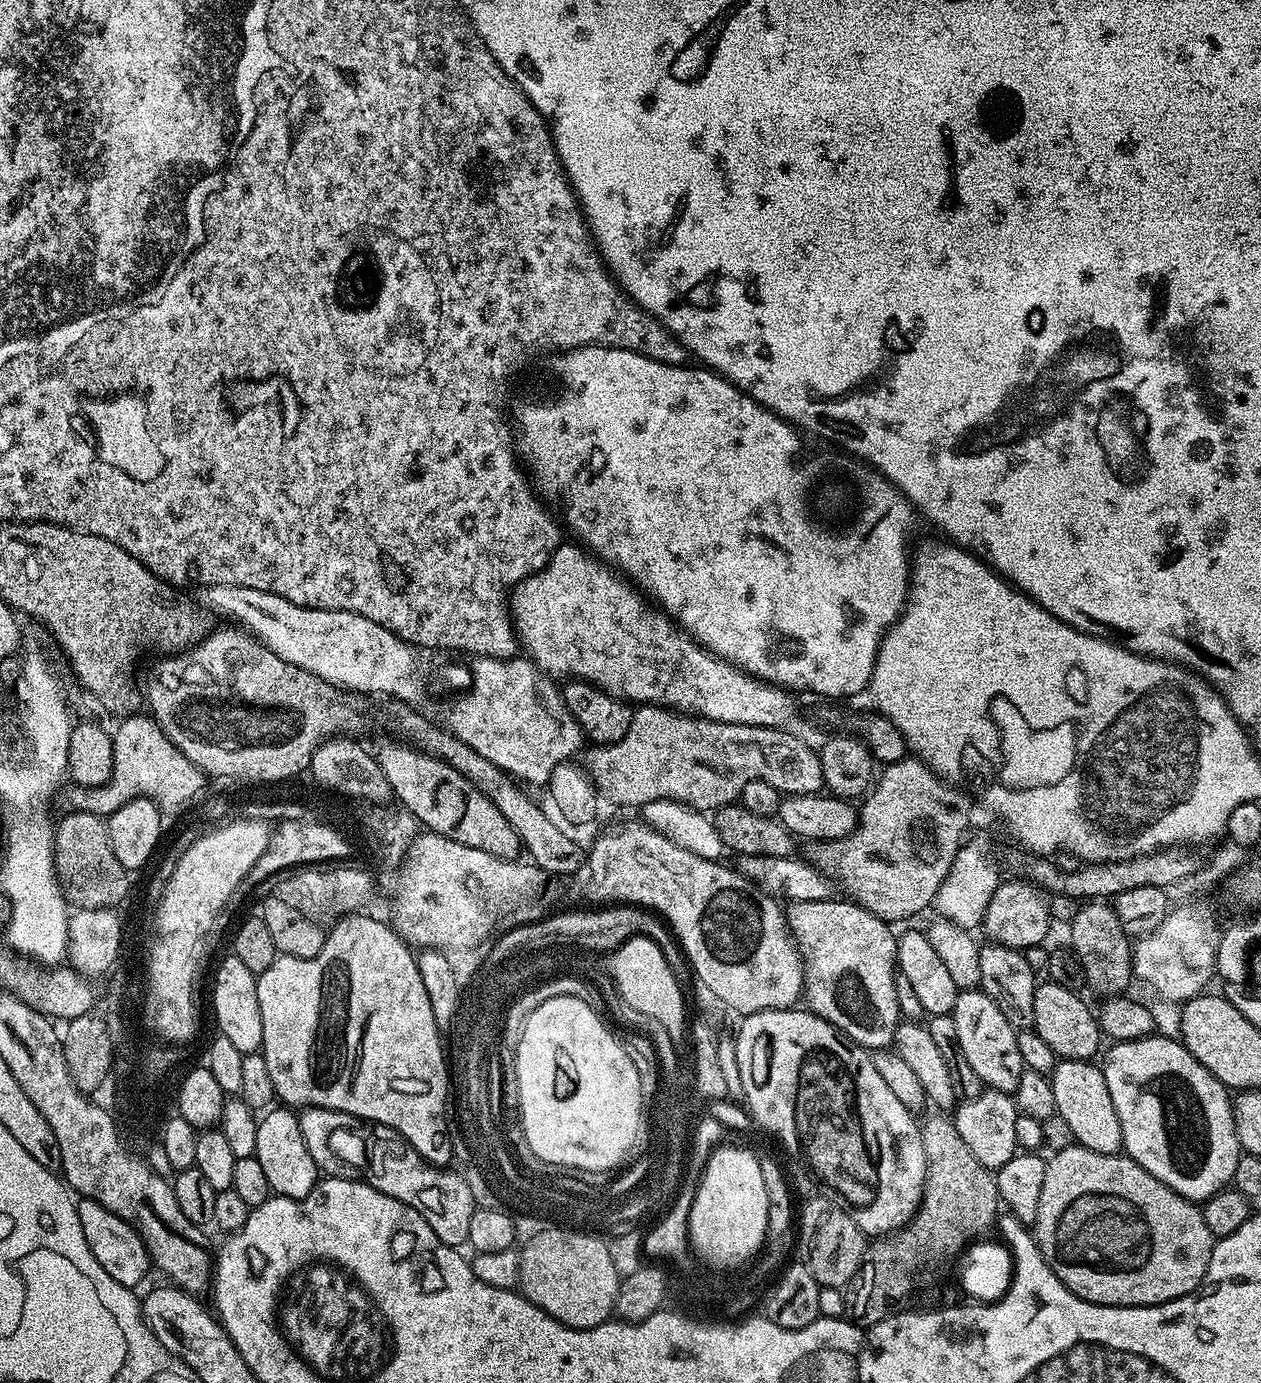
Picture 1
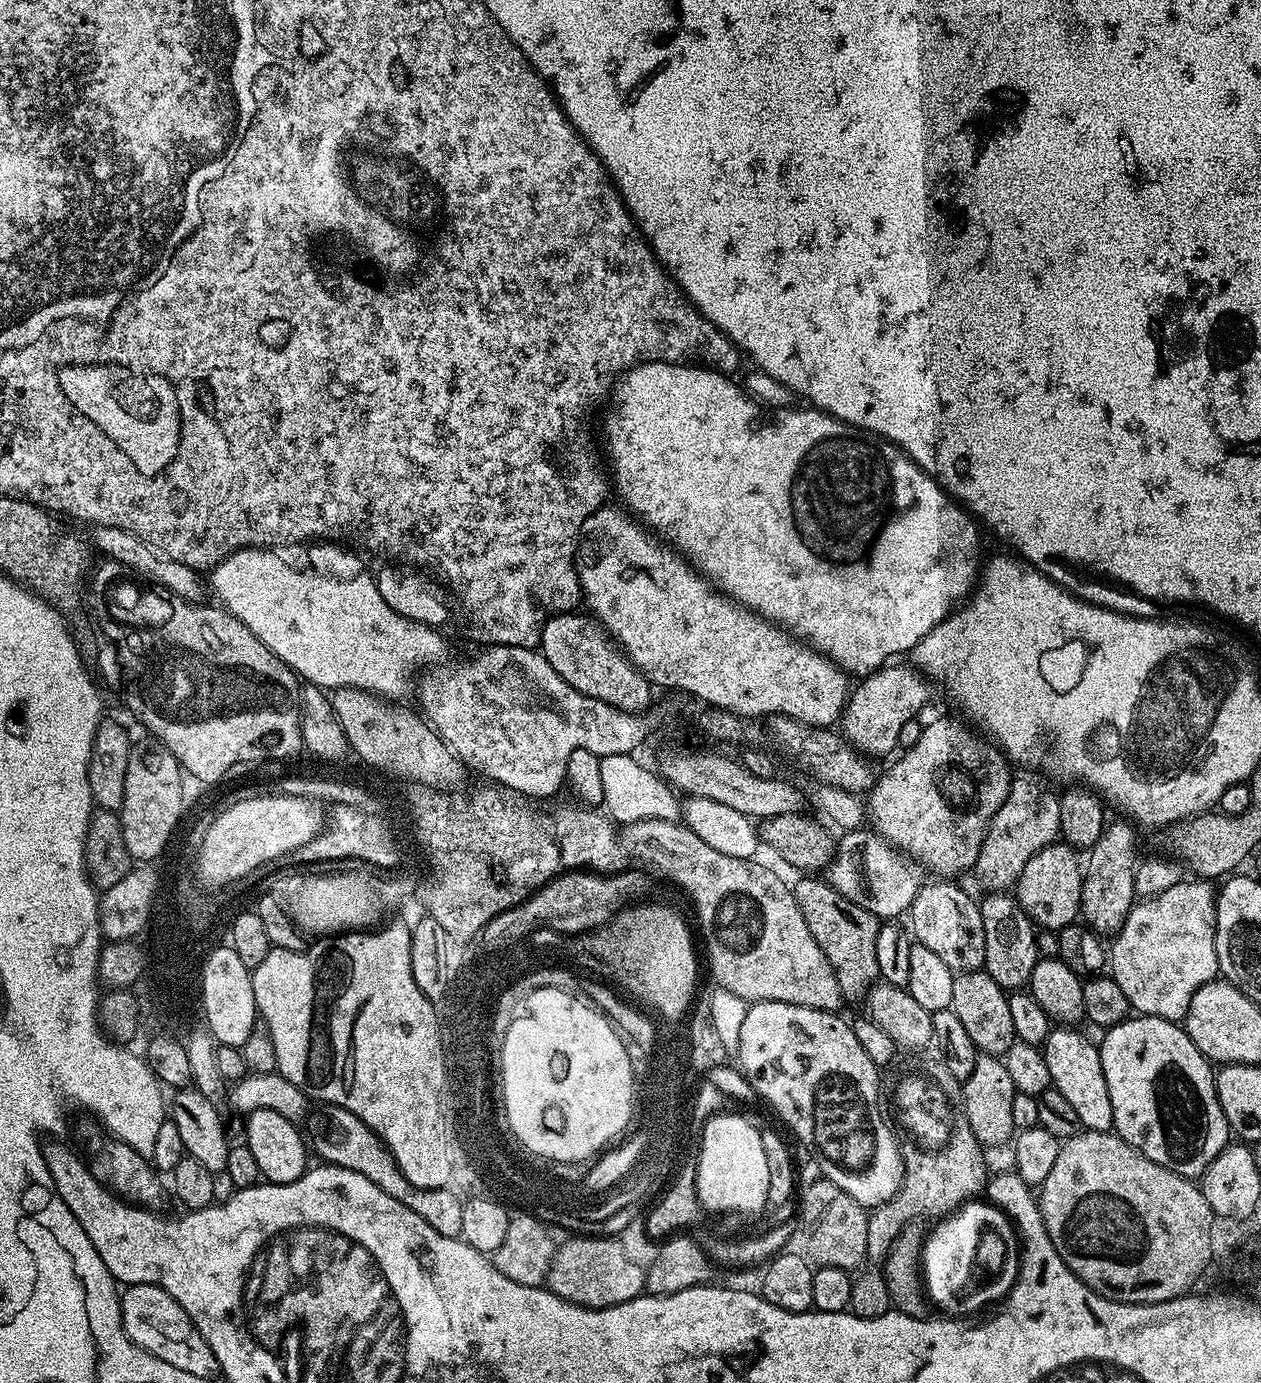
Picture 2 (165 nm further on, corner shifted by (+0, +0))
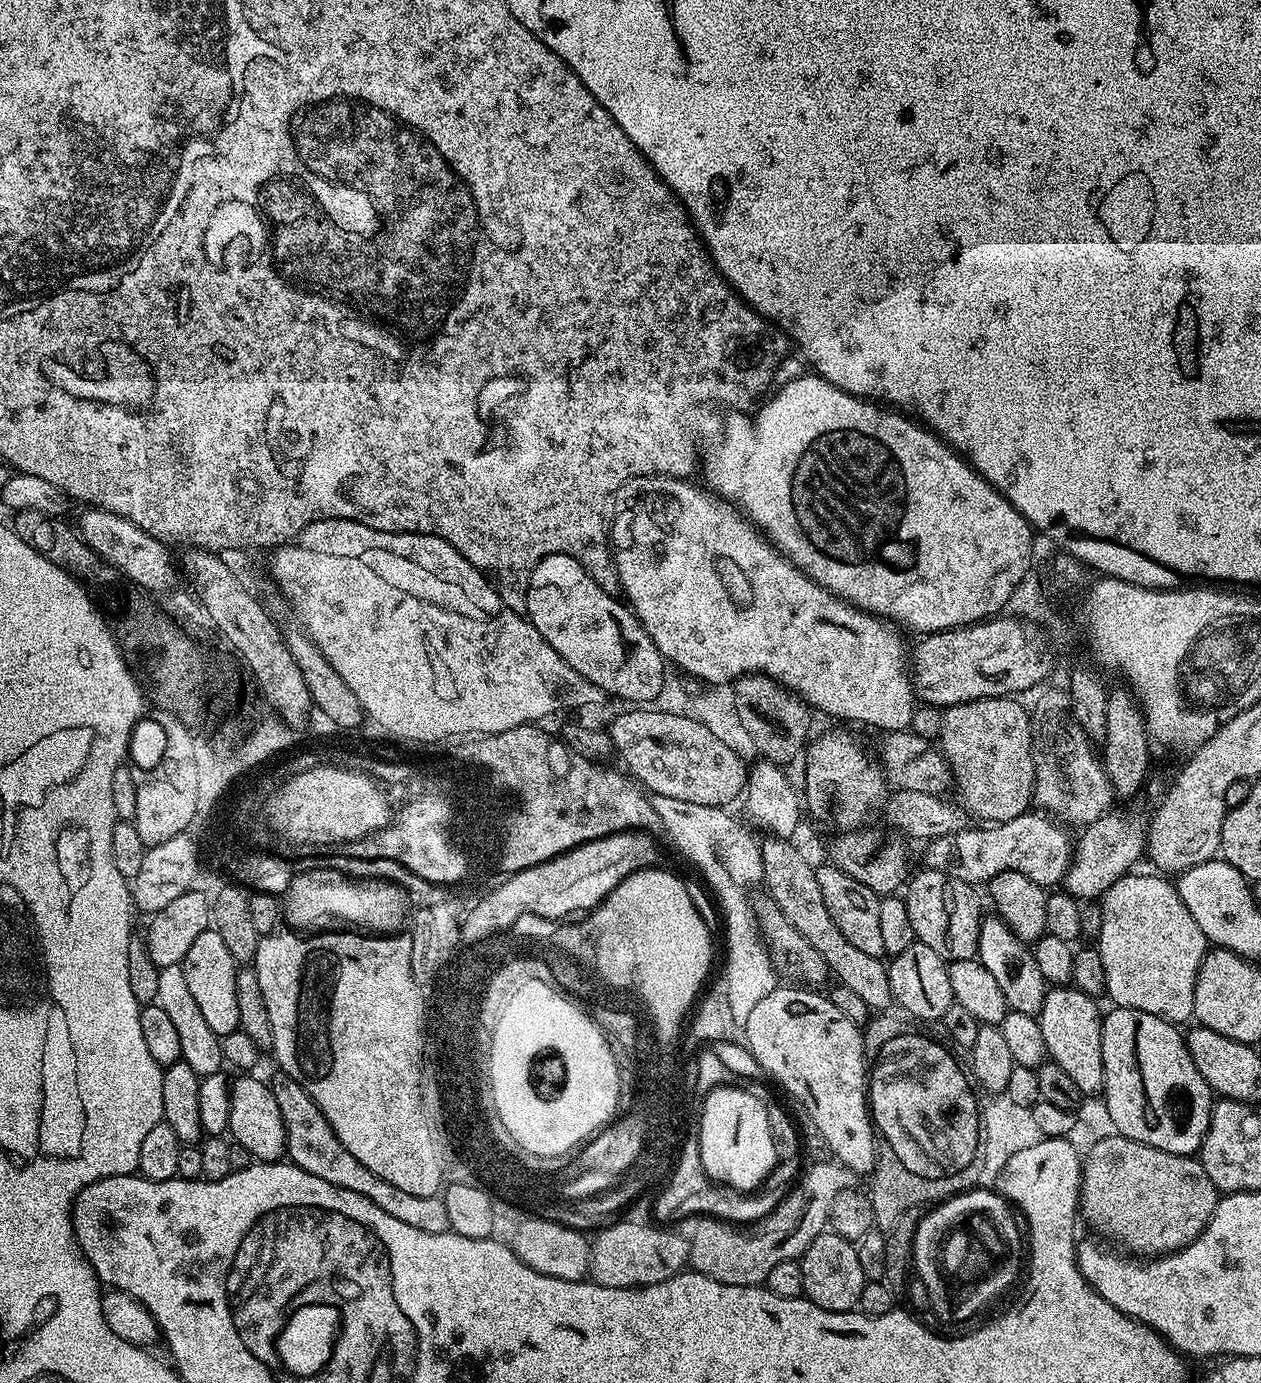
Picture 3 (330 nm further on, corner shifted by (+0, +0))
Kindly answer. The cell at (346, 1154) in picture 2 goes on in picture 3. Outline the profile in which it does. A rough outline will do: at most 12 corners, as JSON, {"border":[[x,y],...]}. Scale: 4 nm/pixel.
{"border":[[294,1078],[270,1080],[286,1156],[386,1214],[442,1234],[439,1195],[406,1194],[366,1170]]}

